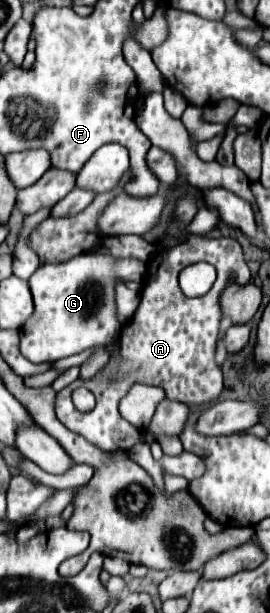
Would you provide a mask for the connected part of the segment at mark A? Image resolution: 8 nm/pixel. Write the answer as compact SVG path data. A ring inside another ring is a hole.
M194 237L186 245L178 245L168 249L162 255L156 271L148 271L140 305L134 317L120 331L118 357L110 357L106 367L98 371L92 379L78 379L58 391L56 395L56 415L58 419L74 433L86 437L90 443L106 449L106 451L128 451L136 441L140 441L142 429L132 427L122 419L118 411L120 399L128 393L134 383L146 383L162 387L166 399L180 401L188 407L210 405L218 399L222 391L222 371L214 361L216 339L220 327L220 303L218 297L228 283L228 275L236 273L236 281L240 285L250 283L250 269L242 257L242 247L236 239L208 239ZM198 261L206 261L216 267L218 279L212 285L212 291L198 299L190 299L180 291L178 273ZM76 387L86 387L96 397L96 407L88 413L76 411L72 405L72 391Z

